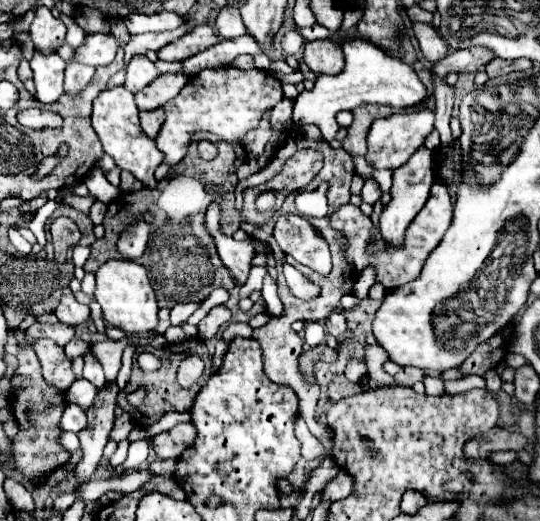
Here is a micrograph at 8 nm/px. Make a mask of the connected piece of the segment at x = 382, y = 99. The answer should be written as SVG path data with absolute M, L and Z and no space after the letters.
M354 37L344 39L340 43L344 53L344 69L338 75L320 75L314 87L308 91L300 91L298 99L294 101L294 123L296 125L316 125L320 129L323 139L330 142L335 139L340 127L334 119L342 109L354 109L362 103L378 103L388 105L392 109L408 109L424 103L428 99L428 89L418 79L416 71L402 63L398 57L388 55L386 51L378 49L374 43Z

